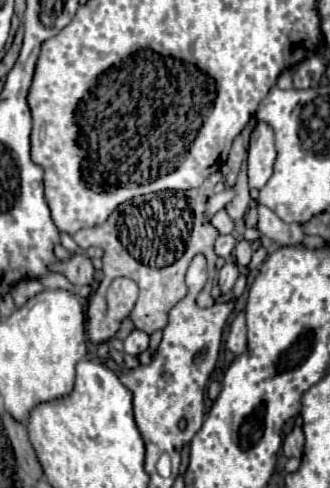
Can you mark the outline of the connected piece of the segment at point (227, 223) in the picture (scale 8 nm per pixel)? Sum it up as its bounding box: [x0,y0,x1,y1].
[211,210,233,234]

